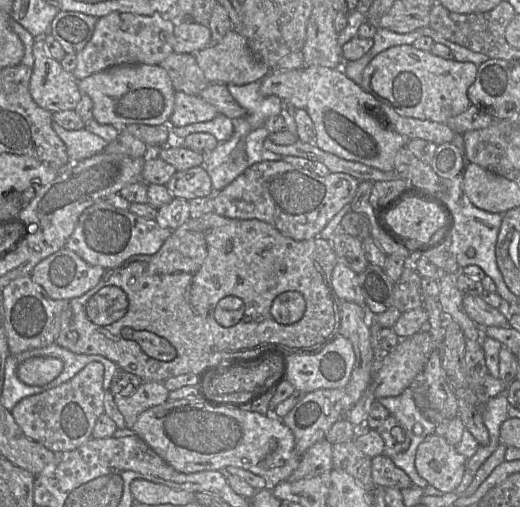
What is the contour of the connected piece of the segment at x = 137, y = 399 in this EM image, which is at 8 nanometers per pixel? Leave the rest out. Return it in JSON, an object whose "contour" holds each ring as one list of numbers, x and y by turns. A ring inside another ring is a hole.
{"contour":[[146,381,131,394,114,395,115,403,125,420,125,427,133,428,145,410,168,400,169,390,163,382]]}

